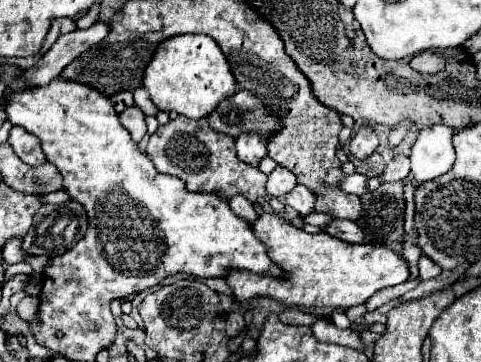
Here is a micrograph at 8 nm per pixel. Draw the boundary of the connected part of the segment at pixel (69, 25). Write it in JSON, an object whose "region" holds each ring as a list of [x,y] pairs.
{"region":[[[58,18],[58,20],[54,20],[50,32],[48,32],[46,38],[44,38],[44,44],[42,44],[42,48],[40,48],[40,54],[46,54],[46,50],[50,50],[52,44],[54,44],[62,34],[68,34],[68,32],[72,32],[72,30],[76,30],[76,20],[74,20],[74,18]]]}

